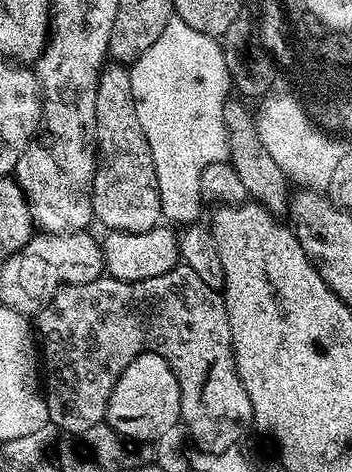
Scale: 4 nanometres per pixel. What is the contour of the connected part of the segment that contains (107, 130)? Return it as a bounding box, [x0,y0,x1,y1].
[93,65,163,234]

